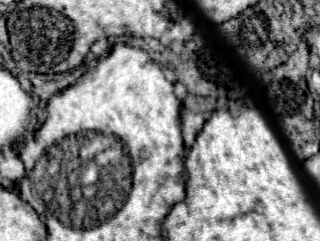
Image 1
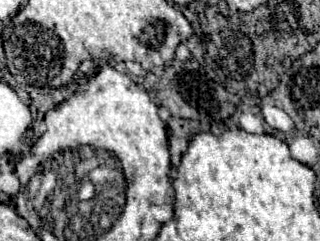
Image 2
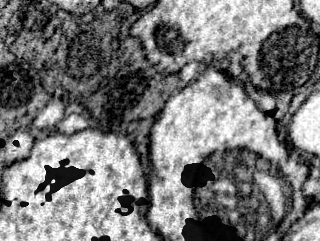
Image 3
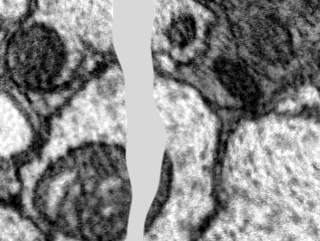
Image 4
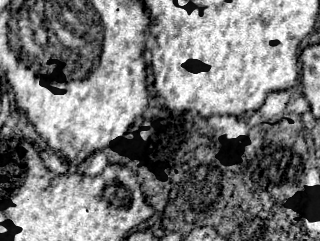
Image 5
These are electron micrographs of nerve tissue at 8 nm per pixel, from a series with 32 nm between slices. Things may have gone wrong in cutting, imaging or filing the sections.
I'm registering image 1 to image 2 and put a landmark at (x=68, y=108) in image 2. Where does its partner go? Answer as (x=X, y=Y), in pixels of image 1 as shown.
(x=73, y=93)

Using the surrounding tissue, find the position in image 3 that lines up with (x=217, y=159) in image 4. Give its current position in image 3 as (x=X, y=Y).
(x=149, y=170)

